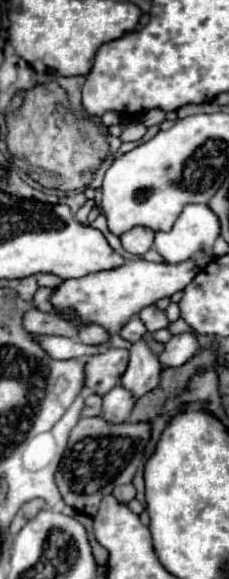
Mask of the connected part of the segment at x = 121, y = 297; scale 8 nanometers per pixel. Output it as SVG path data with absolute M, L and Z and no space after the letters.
M137 258L137 260L125 262L115 270L89 274L87 278L77 278L77 280L65 280L53 292L51 302L57 308L73 308L75 316L83 322L95 322L103 326L107 332L117 332L119 326L123 326L141 308L151 306L157 300L169 298L175 292L183 290L191 282L191 278L201 270L203 268L199 268L193 258L179 264L167 264L167 262L155 264L155 262Z

